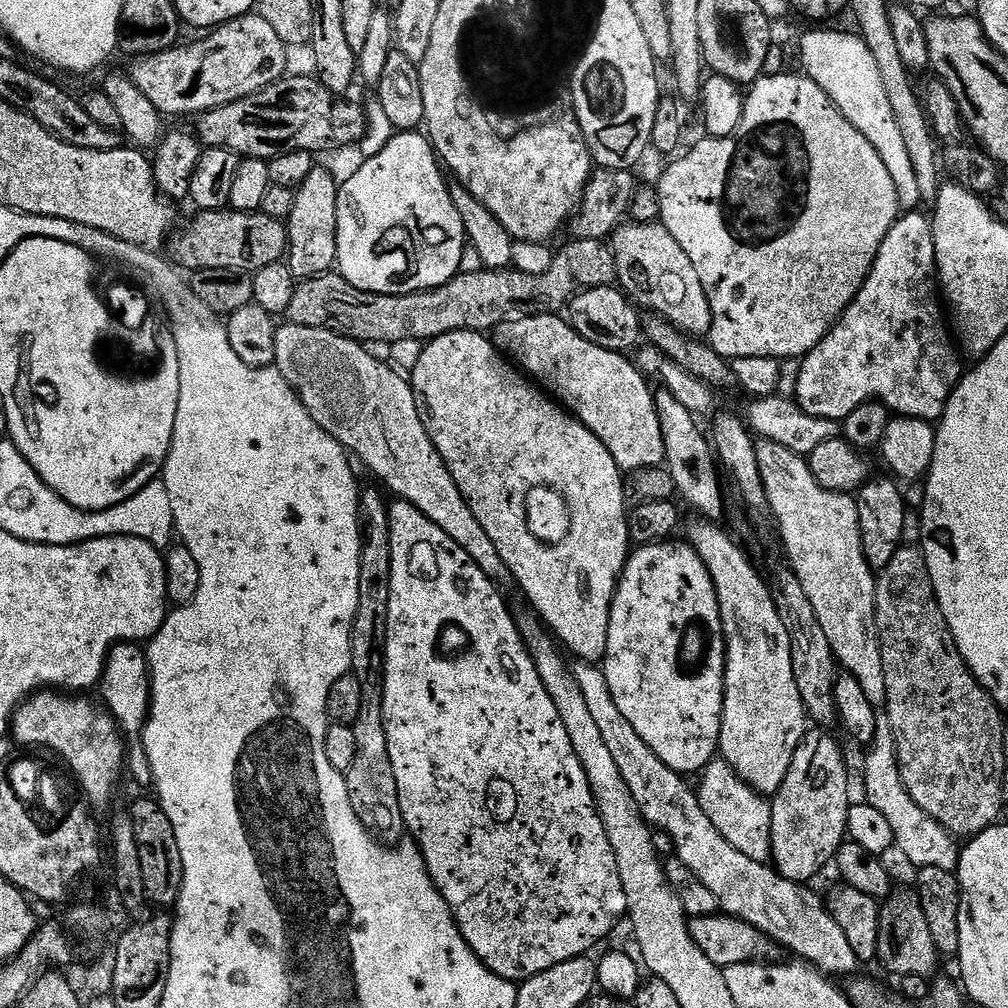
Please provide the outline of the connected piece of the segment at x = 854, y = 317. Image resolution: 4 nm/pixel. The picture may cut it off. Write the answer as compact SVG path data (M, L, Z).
M905 211L897 219L896 225L886 234L870 274L860 292L852 299L851 306L832 325L832 330L824 335L820 345L803 357L801 364L804 365L796 380L794 400L808 416L842 422L854 414L856 408L869 401L879 401L897 417L929 422L939 421L947 410L952 391L962 379L961 353L950 335L949 325L948 328L944 325L946 312L942 307L942 292L936 275L932 222L925 213L923 216L916 211Z

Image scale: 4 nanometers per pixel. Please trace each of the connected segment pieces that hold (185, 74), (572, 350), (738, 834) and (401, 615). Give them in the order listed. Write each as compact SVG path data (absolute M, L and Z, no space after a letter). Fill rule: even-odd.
M258 14L239 16L229 24L221 24L209 36L212 36L209 40L200 40L197 44L185 43L131 61L130 75L134 86L138 86L165 117L191 117L238 102L268 88L289 71L289 49L282 38L278 38L270 22Z
M560 314L531 316L518 322L499 324L494 330L494 343L511 363L523 369L545 393L555 397L596 435L598 442L610 450L621 472L627 474L643 468L658 468L665 463L666 442L662 440L662 422L658 420L656 397L653 389L648 389L649 381L644 373L627 355L611 352L584 340Z
M723 758L711 760L708 763L708 767L703 769L700 778L700 788L698 784L700 804L706 810L710 820L714 822L716 829L722 834L722 838L726 838L726 842L730 842L730 846L734 846L734 850L742 850L742 854L746 854L746 858L754 858L763 864L769 863L773 859L772 806L769 797L762 796L754 791Z
M393 499L389 503L388 513L390 514L390 546L392 547L392 581L390 582L390 610L388 611L388 645L384 647L384 725L386 726L386 742L390 750L390 762L394 766L394 778L398 782L398 798L404 815L404 826L410 836L412 832L413 837L411 836L411 839L418 845L420 855L424 858L424 865L426 865L428 872L432 875L432 880L442 894L442 898L452 907L452 917L456 919L456 925L460 928L460 933L464 935L466 942L472 947L476 957L490 971L501 976L503 980L523 982L532 976L537 976L554 966L558 966L562 962L573 960L576 956L591 953L591 948L599 940L604 940L611 934L612 927L616 924L616 919L620 915L623 917L628 910L628 899L626 898L624 883L620 877L620 867L616 861L616 855L612 849L612 842L608 837L604 820L596 808L596 799L592 793L590 782L586 778L586 770L582 768L582 762L578 758L578 754L574 752L574 746L570 742L570 734L566 734L566 726L562 726L562 714L558 714L558 706L554 706L554 698L550 698L550 694L534 666L532 656L528 653L528 648L520 636L520 626L517 617L515 615L512 617L512 612L508 609L508 604L504 601L503 594L496 589L499 587L477 566L474 558L470 558L470 554L466 554L466 550L462 550L462 546L458 546L458 542L454 542L454 538L450 538L450 534L446 534L446 530L434 526L434 522L430 522L430 518L426 518L426 514L422 514L414 506L410 506L410 502ZM447 624L453 624L454 627L461 628L468 635L468 652L454 657L453 660L447 660L446 657L440 656L439 650L436 649L440 644L440 635L448 628Z

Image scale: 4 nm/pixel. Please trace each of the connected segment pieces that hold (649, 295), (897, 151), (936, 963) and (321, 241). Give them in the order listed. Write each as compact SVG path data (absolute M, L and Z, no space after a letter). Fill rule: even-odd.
M625 223L612 233L610 247L616 259L619 287L627 293L633 304L645 313L652 312L648 314L655 314L687 336L704 338L711 333L712 311L702 278L698 278L694 262L686 258L686 250L674 242L674 234L670 234L663 224Z
M855 31L852 32L808 32L800 40L800 60L804 63L803 71L832 100L832 105L842 116L863 134L878 150L882 162L894 178L898 190L901 209L913 207L913 200L919 197L918 174L906 148L906 138L898 126L898 118L890 106L890 97L886 86L882 86L882 74L878 74L878 62L870 54L870 46Z
M893 887L882 904L882 924L886 929L887 943L889 940L892 943L892 948L888 948L888 946L881 947L878 960L879 963L884 963L893 972L893 977L926 976L932 978L941 971L942 955L938 950L938 946L934 944L934 933L930 930L930 922L926 922L926 910L922 910L922 898L915 887Z
M320 166L313 167L310 178L295 189L294 210L288 219L287 266L297 281L313 280L316 276L327 276L336 268L338 250L338 202L341 185Z

